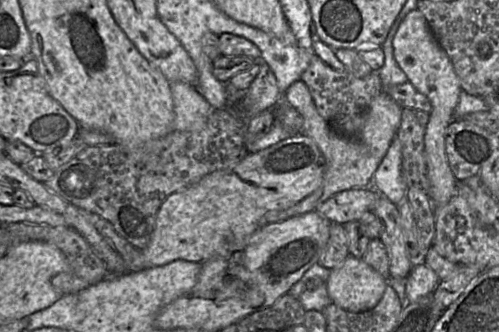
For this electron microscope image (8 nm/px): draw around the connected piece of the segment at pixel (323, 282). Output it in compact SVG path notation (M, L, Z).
M316 262L287 293L295 297L308 310L322 312L333 303L327 290L327 280L331 270Z

